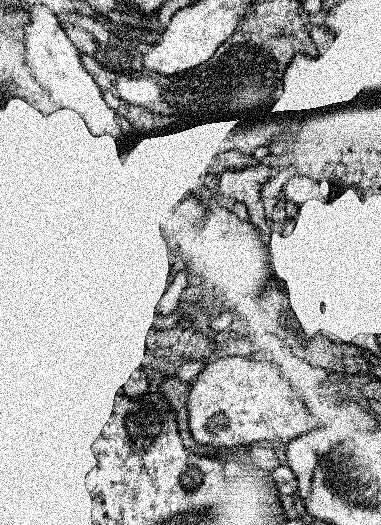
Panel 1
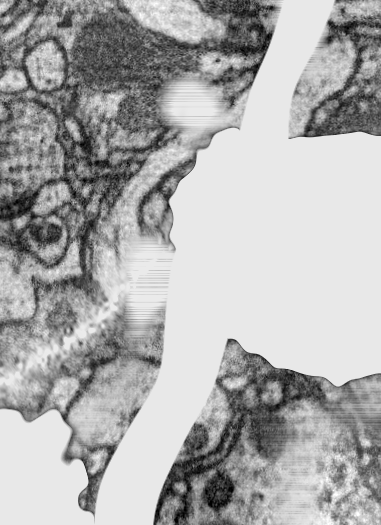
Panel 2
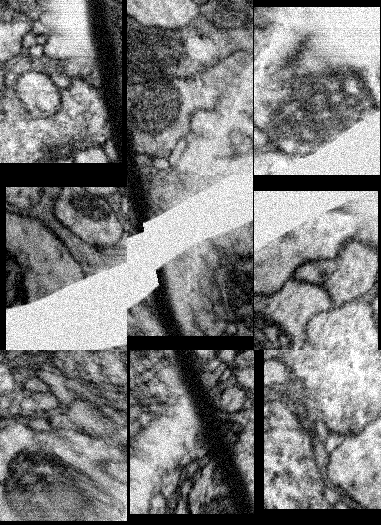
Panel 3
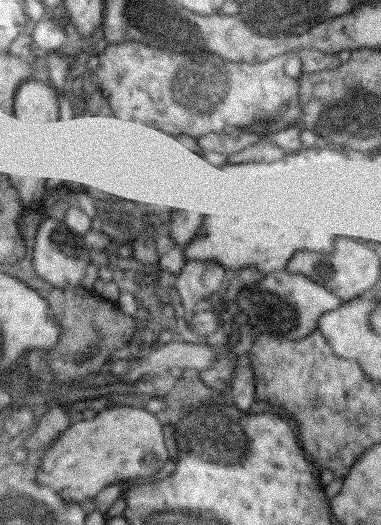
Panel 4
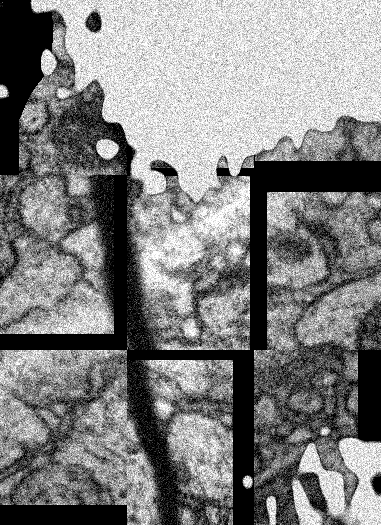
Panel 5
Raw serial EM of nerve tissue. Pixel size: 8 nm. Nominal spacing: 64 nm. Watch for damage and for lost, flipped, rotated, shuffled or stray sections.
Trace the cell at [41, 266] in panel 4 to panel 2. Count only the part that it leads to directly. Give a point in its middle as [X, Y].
[48, 239]

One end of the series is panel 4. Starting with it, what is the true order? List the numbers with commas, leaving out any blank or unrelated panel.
4, 5, 3, 1, 2

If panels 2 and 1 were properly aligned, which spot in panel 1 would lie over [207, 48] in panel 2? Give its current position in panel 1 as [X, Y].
[153, 80]

